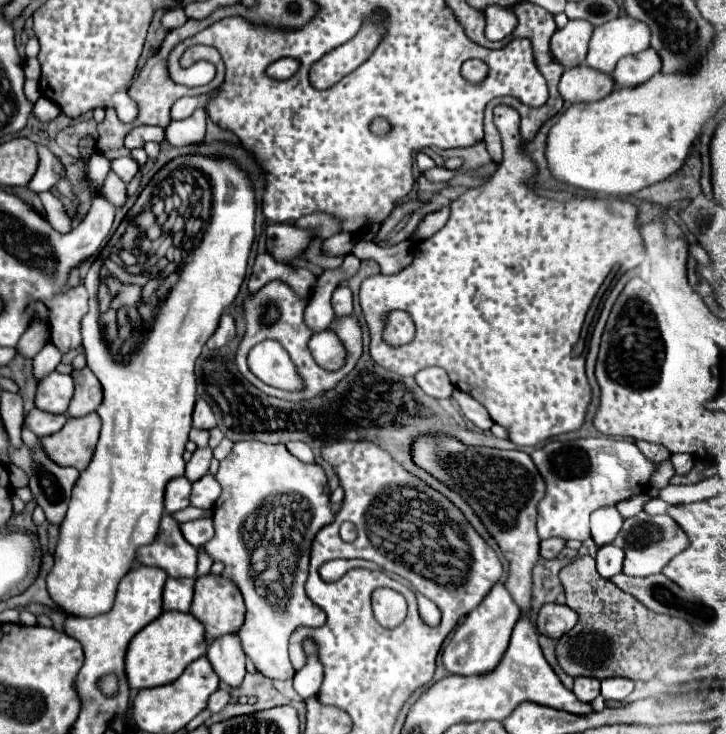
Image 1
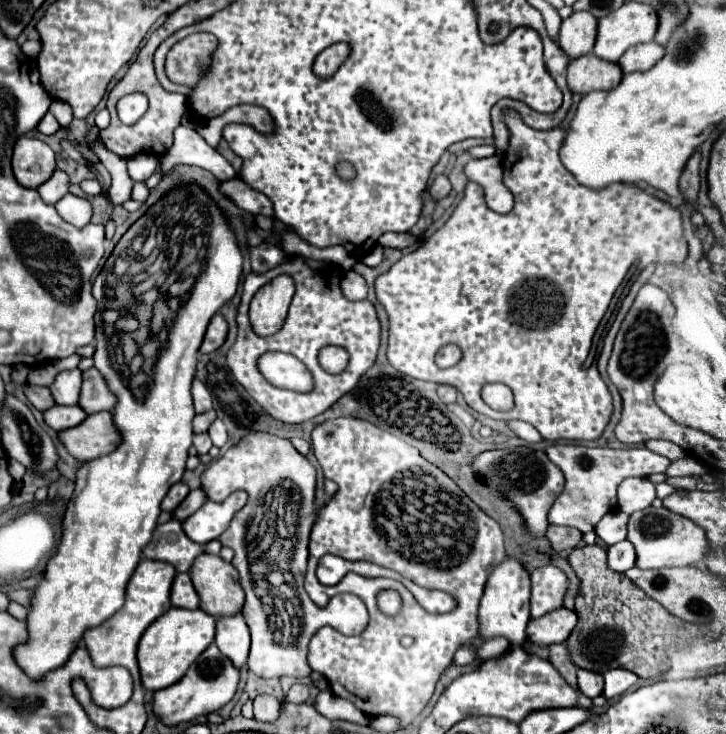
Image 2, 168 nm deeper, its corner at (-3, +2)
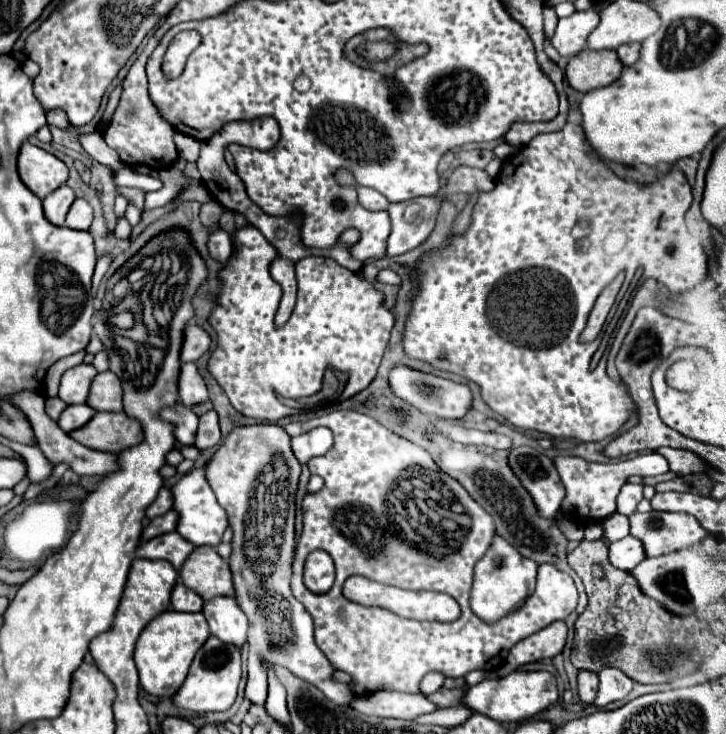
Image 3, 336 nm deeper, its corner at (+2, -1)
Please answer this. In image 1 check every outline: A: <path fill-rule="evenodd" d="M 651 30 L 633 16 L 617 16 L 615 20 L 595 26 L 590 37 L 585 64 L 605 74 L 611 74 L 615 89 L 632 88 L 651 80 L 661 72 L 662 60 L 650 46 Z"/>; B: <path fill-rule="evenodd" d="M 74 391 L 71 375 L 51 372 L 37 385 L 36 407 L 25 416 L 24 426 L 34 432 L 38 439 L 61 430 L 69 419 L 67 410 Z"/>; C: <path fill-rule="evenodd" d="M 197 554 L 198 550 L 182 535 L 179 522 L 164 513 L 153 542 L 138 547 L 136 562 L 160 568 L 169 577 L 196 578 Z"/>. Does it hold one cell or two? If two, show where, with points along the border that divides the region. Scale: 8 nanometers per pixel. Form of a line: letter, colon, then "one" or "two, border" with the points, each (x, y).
A: two, border (650, 47), (636, 54), (624, 55), (615, 64), (611, 73)
B: two, border (35, 408), (51, 412), (66, 415)
C: one

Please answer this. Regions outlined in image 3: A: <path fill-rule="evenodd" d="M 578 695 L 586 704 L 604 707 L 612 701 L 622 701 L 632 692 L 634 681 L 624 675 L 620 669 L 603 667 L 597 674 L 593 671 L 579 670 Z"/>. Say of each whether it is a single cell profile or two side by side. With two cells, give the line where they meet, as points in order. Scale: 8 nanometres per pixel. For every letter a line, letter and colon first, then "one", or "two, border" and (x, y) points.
A: two, border (597, 673), (598, 686), (593, 703)

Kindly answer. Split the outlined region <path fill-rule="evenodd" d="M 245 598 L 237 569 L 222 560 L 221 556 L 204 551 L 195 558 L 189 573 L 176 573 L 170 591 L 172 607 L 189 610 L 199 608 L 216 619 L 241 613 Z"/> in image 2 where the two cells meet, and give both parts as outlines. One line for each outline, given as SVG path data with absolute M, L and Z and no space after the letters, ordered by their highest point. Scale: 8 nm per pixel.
M203 551L200 556L195 558L189 574L198 594L199 609L213 615L216 619L241 613L246 594L239 582L239 573L231 563L222 560L221 556Z
M176 573L171 586L170 601L172 607L176 608L189 610L199 608L198 594L189 573Z

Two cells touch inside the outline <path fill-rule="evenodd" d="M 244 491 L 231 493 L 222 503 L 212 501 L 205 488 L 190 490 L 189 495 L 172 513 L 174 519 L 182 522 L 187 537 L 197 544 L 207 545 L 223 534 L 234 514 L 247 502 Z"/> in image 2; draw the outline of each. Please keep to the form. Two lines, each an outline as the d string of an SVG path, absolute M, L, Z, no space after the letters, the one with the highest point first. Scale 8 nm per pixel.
M198 487L195 490L190 490L189 495L181 502L181 505L172 513L174 519L178 522L184 522L189 516L195 514L199 508L210 498L208 497L205 488Z
M241 490L231 493L222 503L209 499L182 523L183 531L193 542L207 545L223 534L234 514L245 505L247 499L248 494Z

